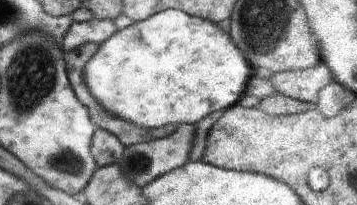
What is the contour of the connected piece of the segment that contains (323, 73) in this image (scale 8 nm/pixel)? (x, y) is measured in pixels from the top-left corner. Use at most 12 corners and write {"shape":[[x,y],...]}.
{"shape":[[324,63],[275,72],[277,93],[315,105],[333,82]]}

